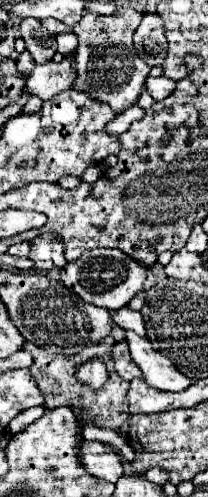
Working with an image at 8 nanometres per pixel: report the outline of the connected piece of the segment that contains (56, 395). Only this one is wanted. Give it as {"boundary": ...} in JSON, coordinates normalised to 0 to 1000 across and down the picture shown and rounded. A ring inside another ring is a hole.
{"boundary":[[[524,676],[505,680],[495,688],[476,688],[476,696],[428,696],[409,708],[389,712],[351,712],[351,716],[293,716],[293,712],[245,712],[226,708],[216,700],[197,696],[168,696],[159,688],[120,688],[111,692],[111,704],[149,708],[159,716],[159,736],[139,740],[149,744],[149,757],[168,761],[188,785],[207,789],[207,801],[216,801],[216,817],[226,821],[274,821],[274,817],[332,817],[351,829],[361,829],[361,845],[380,853],[380,877],[399,873],[399,861],[418,853],[447,853],[466,861],[524,861],[524,865],[572,865],[582,853],[620,841],[611,833],[611,805],[601,805],[601,793],[611,793],[611,781],[620,781],[620,769],[601,769],[591,761],[572,761],[572,753],[553,748],[543,740],[543,724],[534,724],[534,700],[553,696],[553,684]],[[438,712],[486,712],[495,728],[514,732],[514,744],[524,744],[524,765],[514,773],[486,781],[486,785],[438,785],[418,777],[399,777],[389,769],[361,765],[361,740],[370,732],[389,732],[399,724],[428,724]]]}

